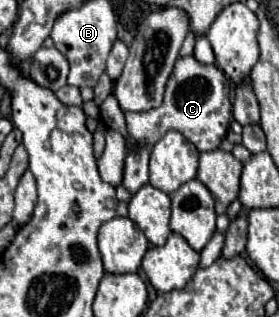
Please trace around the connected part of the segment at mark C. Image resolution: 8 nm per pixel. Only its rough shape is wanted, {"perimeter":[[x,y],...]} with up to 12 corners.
{"perimeter":[[178,57],[164,103],[124,113],[128,147],[180,131],[198,151],[228,133],[228,79]]}

